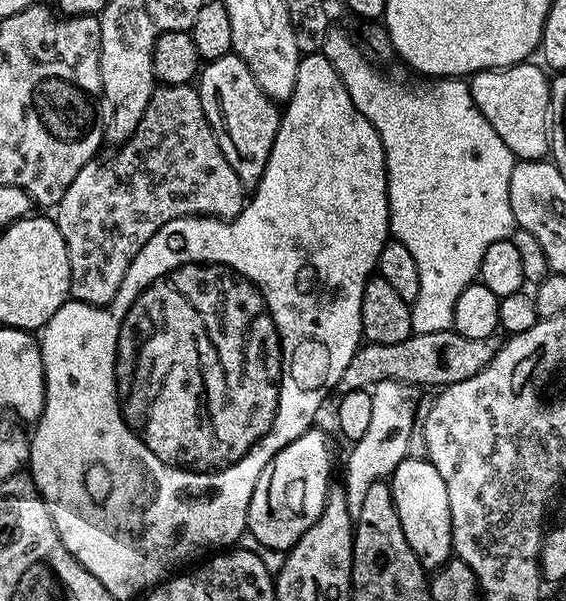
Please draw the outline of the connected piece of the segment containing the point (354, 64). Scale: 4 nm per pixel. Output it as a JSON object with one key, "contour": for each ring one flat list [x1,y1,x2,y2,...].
{"contour":[[333,28,321,52,329,64,333,64,337,76,341,76,345,88,349,88,349,97,357,112,377,128,385,148,391,234,394,241,409,248,421,276,421,292,417,300,410,303,413,331,424,334,449,330,455,324,457,296,478,279,485,248,510,239,516,229,513,208,509,204,509,180,515,175,517,159,505,140,497,136,493,124,481,116,466,81,457,78,419,80,423,82,416,86,394,82,374,66,376,63,356,39,355,42,345,31]]}

